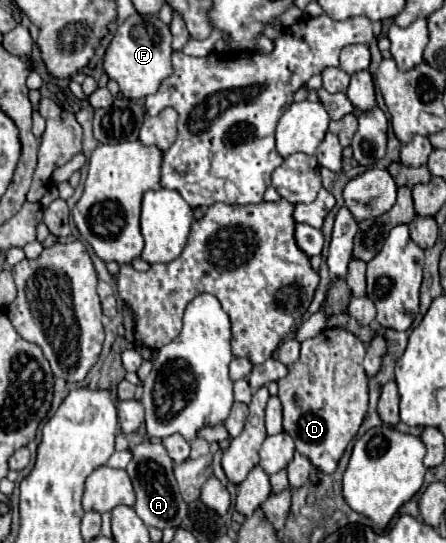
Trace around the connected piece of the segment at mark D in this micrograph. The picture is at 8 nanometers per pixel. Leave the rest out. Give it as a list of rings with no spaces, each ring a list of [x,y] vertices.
[[[326,329],[302,343],[298,361],[292,363],[292,367],[288,367],[288,375],[278,381],[278,397],[284,409],[284,431],[294,439],[296,451],[308,457],[310,463],[326,475],[336,471],[340,457],[358,433],[368,409],[368,377],[364,375],[362,367],[364,353],[364,343],[350,331]]]

